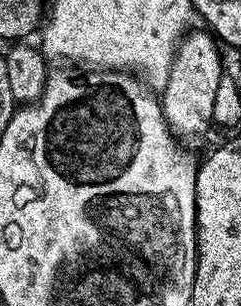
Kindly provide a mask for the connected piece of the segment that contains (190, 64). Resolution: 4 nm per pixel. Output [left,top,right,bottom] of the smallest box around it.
[160,30,223,143]

